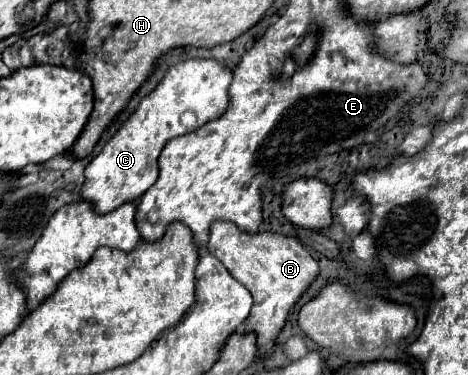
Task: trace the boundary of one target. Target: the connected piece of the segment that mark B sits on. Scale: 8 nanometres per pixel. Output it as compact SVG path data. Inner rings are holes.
M213 221L209 229L207 251L215 255L227 271L243 283L253 295L253 309L245 321L247 329L257 333L259 353L269 353L281 327L285 325L289 309L299 301L299 297L307 291L313 279L319 273L317 261L311 253L295 239L281 233L259 231L259 233L243 233L231 221Z

